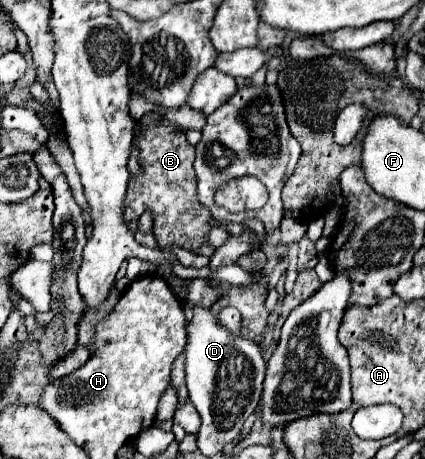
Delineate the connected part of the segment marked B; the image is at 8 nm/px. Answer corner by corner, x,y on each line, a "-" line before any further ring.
158,124
158,126
150,126
150,128
140,128
140,126
136,126
138,130
140,130
140,138
136,140
136,144
140,146
140,164
142,164
142,168
144,168
144,174
142,176
138,176
138,178
130,178
130,182
128,182
128,196
126,196
126,208
124,208
124,218
130,222
130,220
138,220
140,218
140,214
148,208
152,214
154,214
154,234
156,234
156,240
158,240
158,246
160,248
170,248
170,246
178,246
178,248
186,248
186,250
190,250
190,252
194,252
194,254
200,254
200,256
212,256
214,252
216,252
216,248
214,246
210,246
210,242
208,242
208,232
212,230
212,214
208,212
208,208
198,200
198,190
196,190
196,176
194,176
194,172
192,172
192,162
194,162
194,146
190,146
188,142
186,142
186,136
184,136
184,132
182,130
178,130
178,128
174,128
174,126
166,126
166,124

